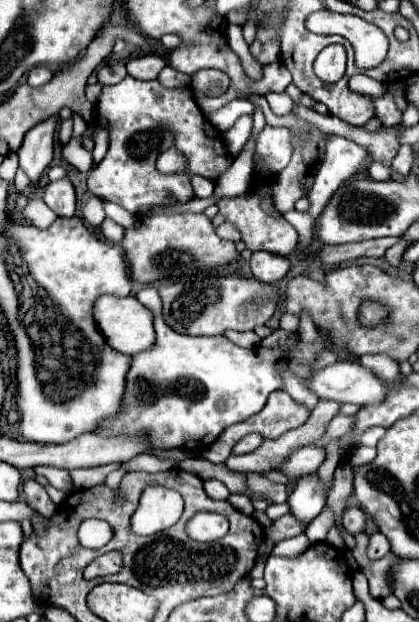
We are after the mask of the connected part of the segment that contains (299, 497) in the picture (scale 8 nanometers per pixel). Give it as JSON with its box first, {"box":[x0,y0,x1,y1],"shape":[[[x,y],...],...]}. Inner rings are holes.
{"box":[289,474,331,526],"shape":[[[307,474],[303,478],[297,480],[295,490],[289,496],[289,506],[291,506],[291,514],[295,518],[299,518],[299,522],[303,522],[303,526],[309,526],[309,522],[313,522],[315,514],[319,514],[319,510],[323,510],[325,506],[325,490],[331,488],[329,484],[323,484],[319,480],[317,474]]]}

